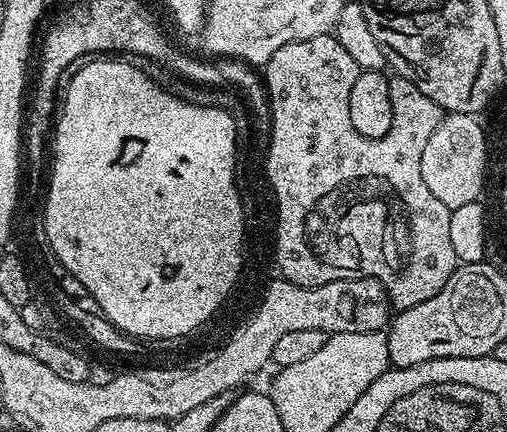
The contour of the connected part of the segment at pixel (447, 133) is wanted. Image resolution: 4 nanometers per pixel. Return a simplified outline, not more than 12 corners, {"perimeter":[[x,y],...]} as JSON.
{"perimeter":[[449,112],[426,150],[426,190],[454,209],[480,200],[488,144]]}

